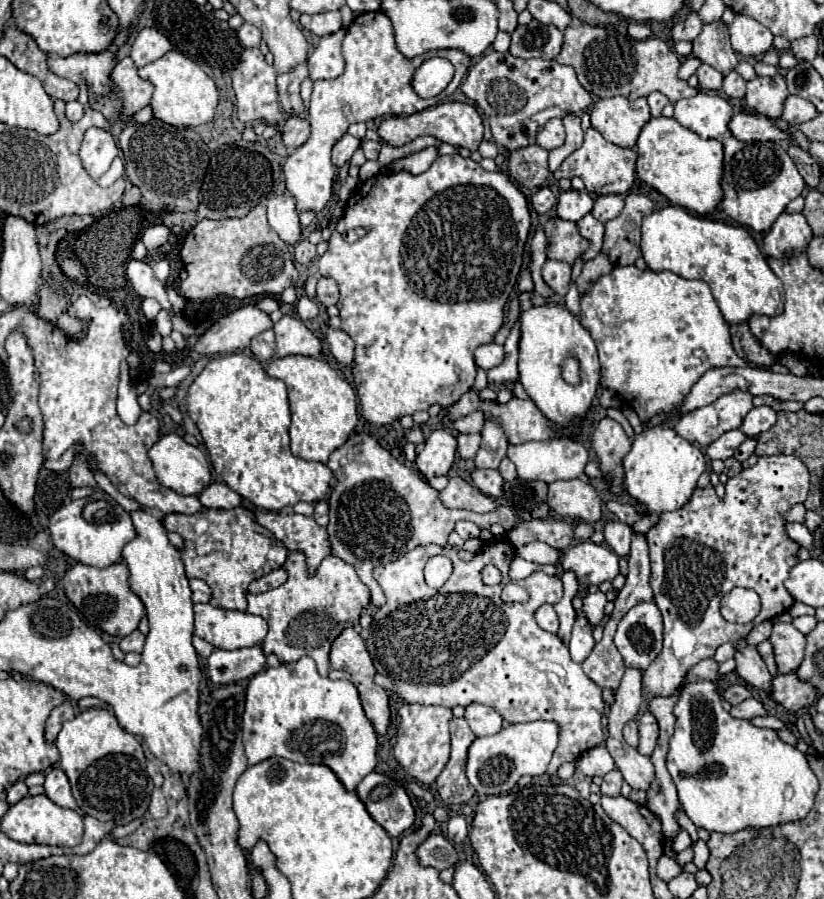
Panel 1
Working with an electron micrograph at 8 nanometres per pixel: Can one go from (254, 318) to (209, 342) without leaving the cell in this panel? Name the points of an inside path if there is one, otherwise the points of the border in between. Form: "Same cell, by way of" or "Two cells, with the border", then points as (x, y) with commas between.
Same cell, by way of (231, 326)

